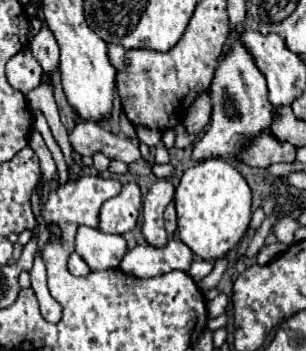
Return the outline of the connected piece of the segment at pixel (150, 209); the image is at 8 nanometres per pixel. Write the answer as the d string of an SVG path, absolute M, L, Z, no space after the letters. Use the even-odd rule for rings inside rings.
M159 179L151 185L143 199L143 237L149 245L161 247L167 243L167 233L163 227L163 213L173 201L175 187L169 179Z

